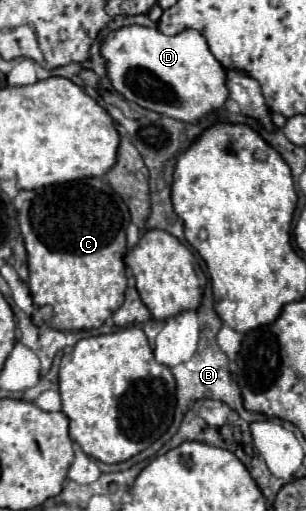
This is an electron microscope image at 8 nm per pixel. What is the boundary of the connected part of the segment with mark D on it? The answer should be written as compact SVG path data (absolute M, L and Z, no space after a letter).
M127 25L117 29L111 39L103 39L101 57L113 91L127 101L179 121L195 123L229 97L225 69L209 51L205 37L195 29L163 35L159 29Z

